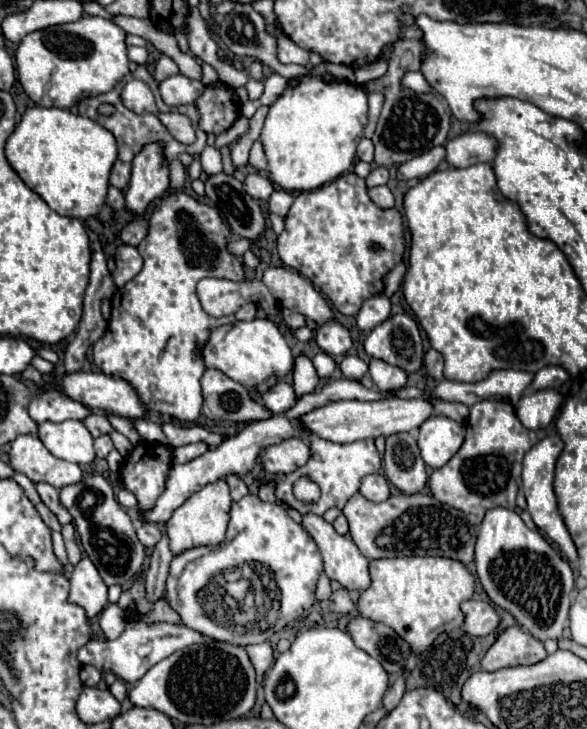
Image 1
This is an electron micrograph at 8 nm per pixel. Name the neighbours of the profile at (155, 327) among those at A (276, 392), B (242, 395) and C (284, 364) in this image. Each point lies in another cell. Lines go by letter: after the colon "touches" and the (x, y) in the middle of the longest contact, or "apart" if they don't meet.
A: apart
B: touches (201, 393)
C: touches (216, 327)

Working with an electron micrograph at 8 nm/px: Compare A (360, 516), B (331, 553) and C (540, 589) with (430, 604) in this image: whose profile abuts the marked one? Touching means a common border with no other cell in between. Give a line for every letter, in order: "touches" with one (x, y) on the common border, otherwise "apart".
A: touches (423, 555)
B: touches (370, 578)
C: touches (477, 579)

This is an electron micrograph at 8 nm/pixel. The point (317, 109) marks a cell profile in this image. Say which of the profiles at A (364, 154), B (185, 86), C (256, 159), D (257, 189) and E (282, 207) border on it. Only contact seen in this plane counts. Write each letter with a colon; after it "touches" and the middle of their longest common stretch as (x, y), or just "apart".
A: touches (357, 147)
B: apart
C: touches (264, 154)
D: touches (270, 180)
E: touches (284, 189)

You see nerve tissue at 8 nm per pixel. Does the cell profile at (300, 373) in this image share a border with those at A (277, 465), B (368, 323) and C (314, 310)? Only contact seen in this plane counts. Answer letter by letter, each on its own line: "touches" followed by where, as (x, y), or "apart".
A: apart
B: apart
C: apart

